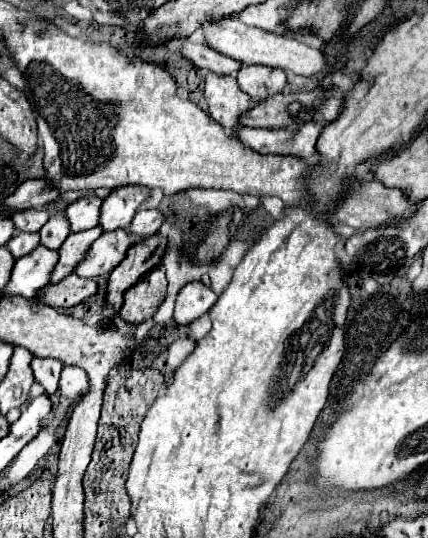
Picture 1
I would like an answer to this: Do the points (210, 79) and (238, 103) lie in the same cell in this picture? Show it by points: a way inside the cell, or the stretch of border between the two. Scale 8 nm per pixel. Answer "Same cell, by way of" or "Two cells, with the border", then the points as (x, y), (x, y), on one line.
Same cell, by way of (223, 98)

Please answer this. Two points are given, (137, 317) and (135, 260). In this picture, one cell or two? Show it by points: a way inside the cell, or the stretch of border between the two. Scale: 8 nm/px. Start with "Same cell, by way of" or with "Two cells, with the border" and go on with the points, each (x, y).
Two cells, with the border (118, 316), (119, 310), (123, 306), (124, 293), (140, 281), (147, 272), (150, 272), (161, 263)

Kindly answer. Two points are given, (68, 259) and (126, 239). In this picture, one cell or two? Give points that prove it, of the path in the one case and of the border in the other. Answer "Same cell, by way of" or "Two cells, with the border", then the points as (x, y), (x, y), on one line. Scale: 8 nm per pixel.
Two cells, with the border (74, 272), (74, 269), (85, 259), (91, 244), (99, 236), (102, 236), (104, 231)

